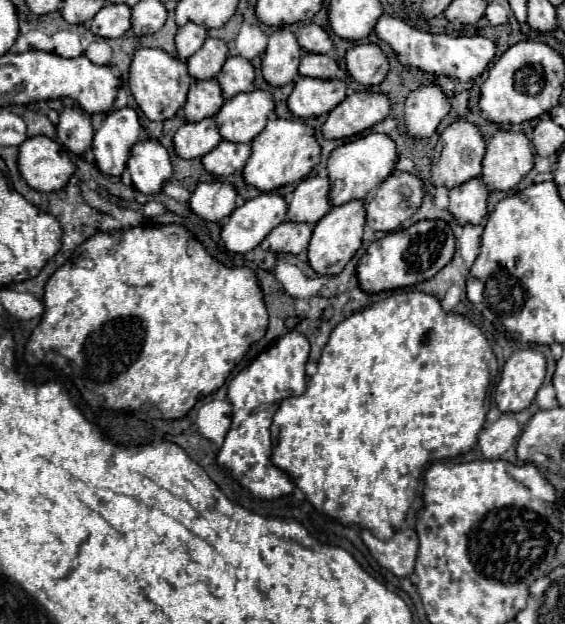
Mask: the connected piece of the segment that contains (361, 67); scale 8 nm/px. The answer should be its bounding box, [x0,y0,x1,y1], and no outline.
[346,45,388,85]

